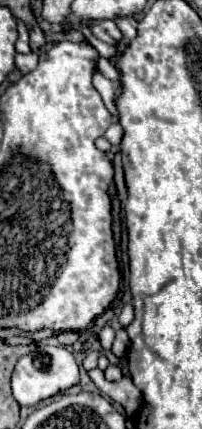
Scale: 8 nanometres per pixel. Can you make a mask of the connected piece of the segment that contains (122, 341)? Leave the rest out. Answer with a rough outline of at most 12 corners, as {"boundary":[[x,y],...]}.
{"boundary":[[125,329],[116,331],[111,350],[118,358],[126,357],[129,338]]}

